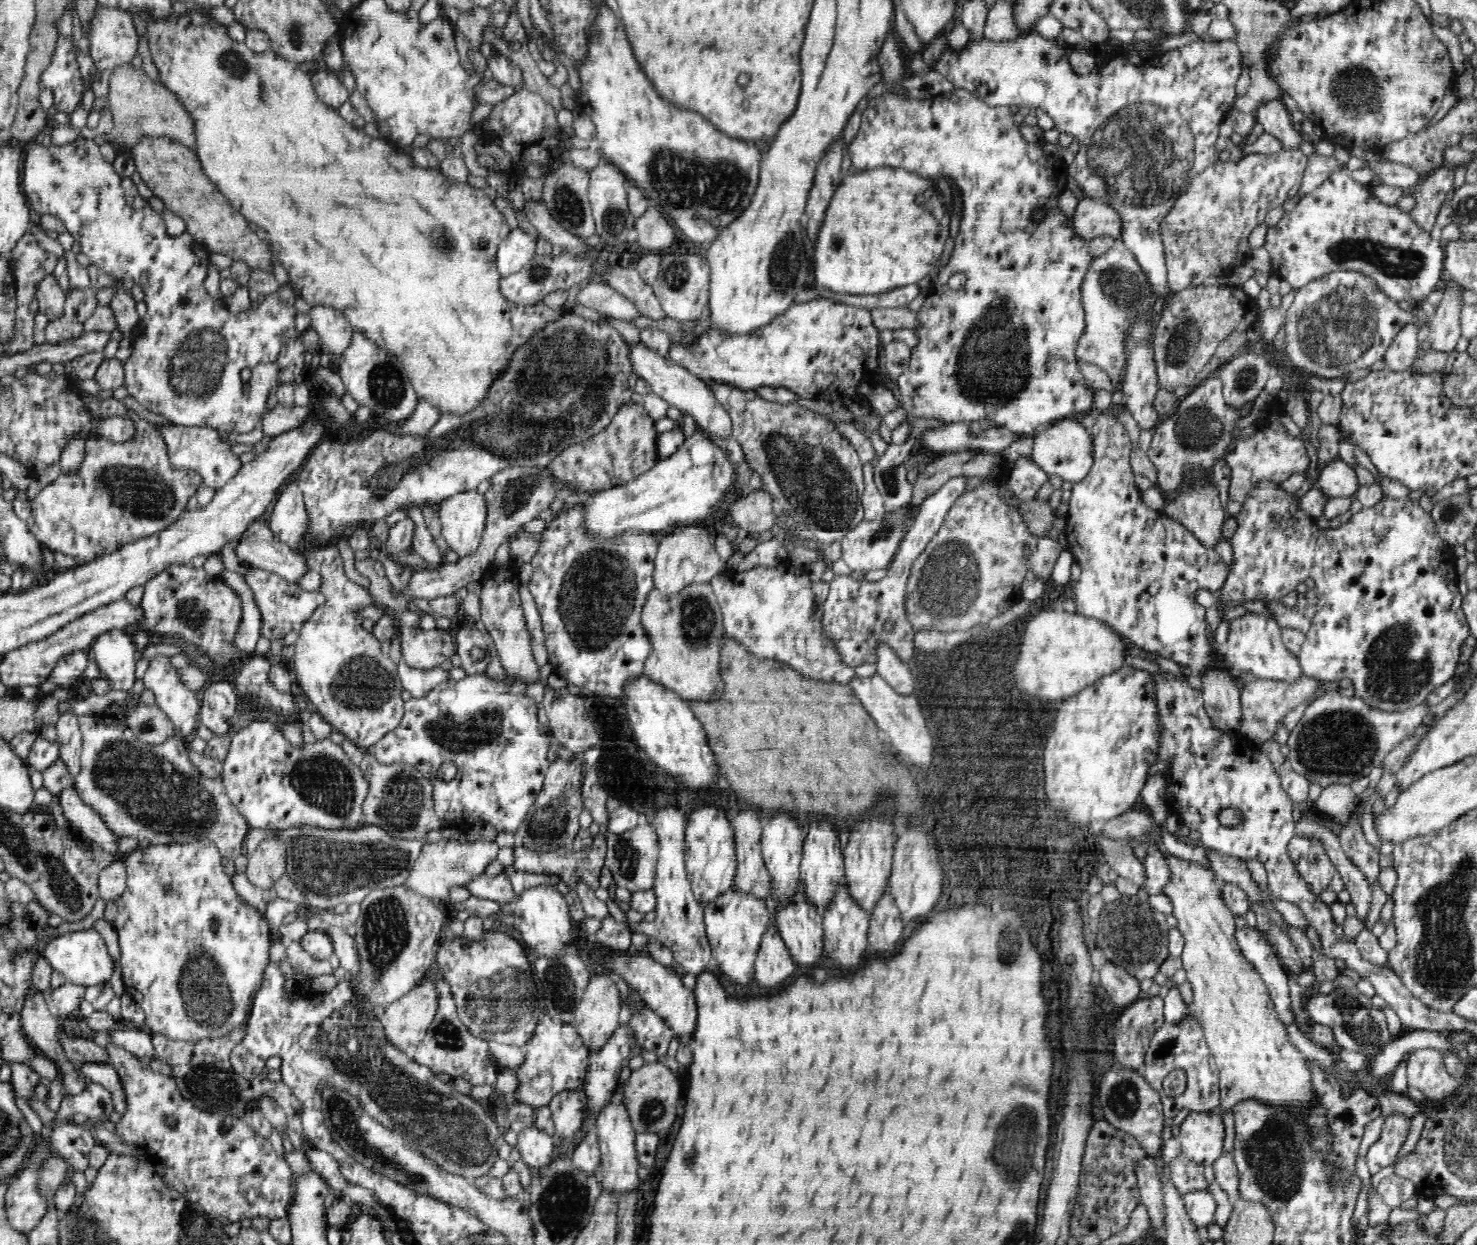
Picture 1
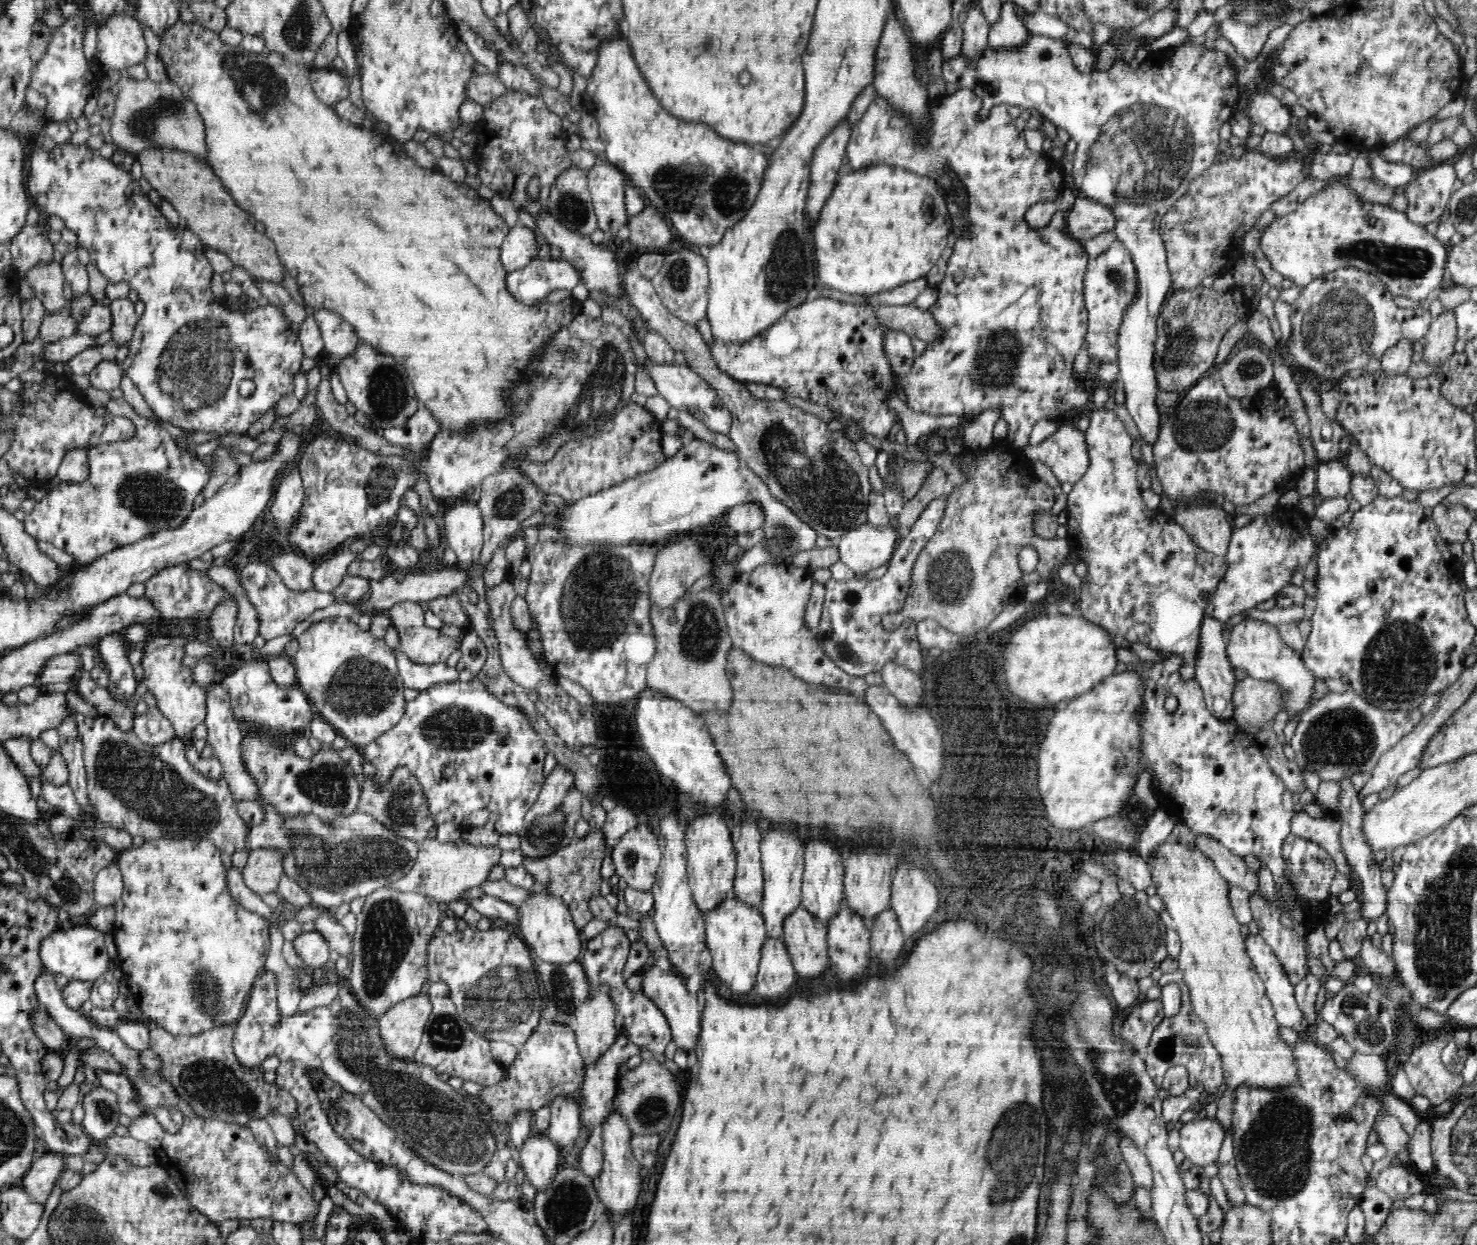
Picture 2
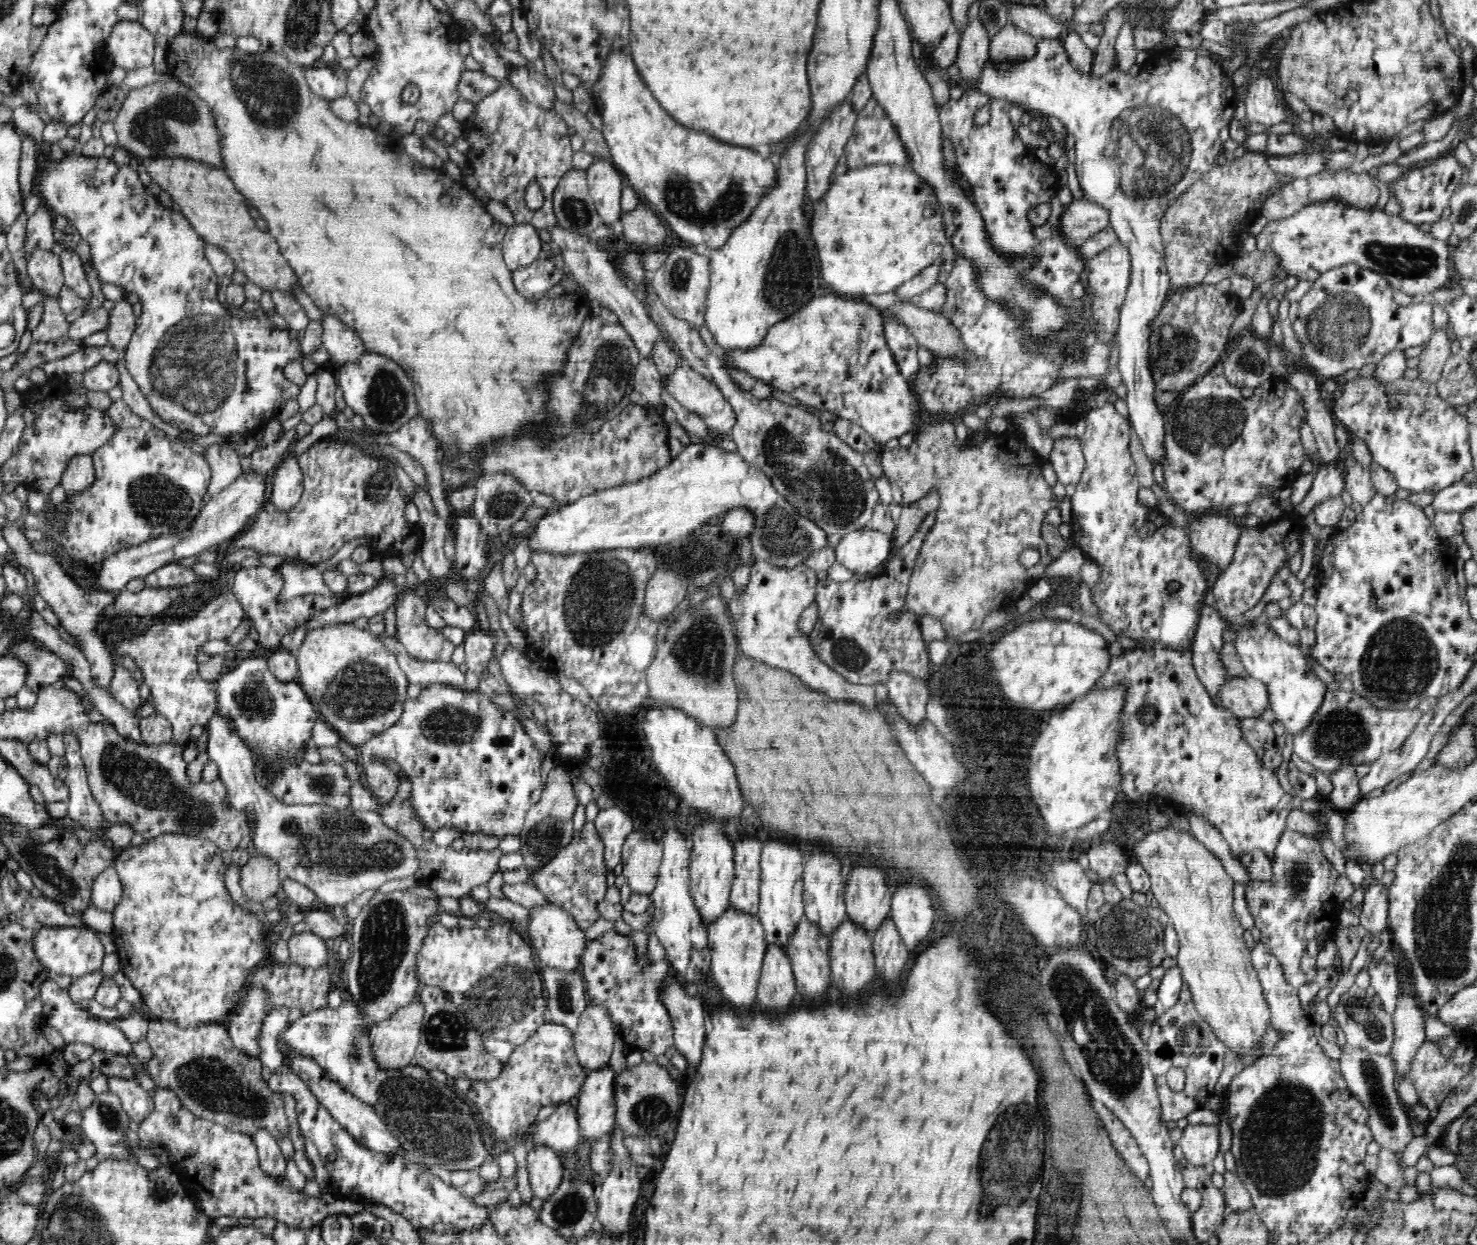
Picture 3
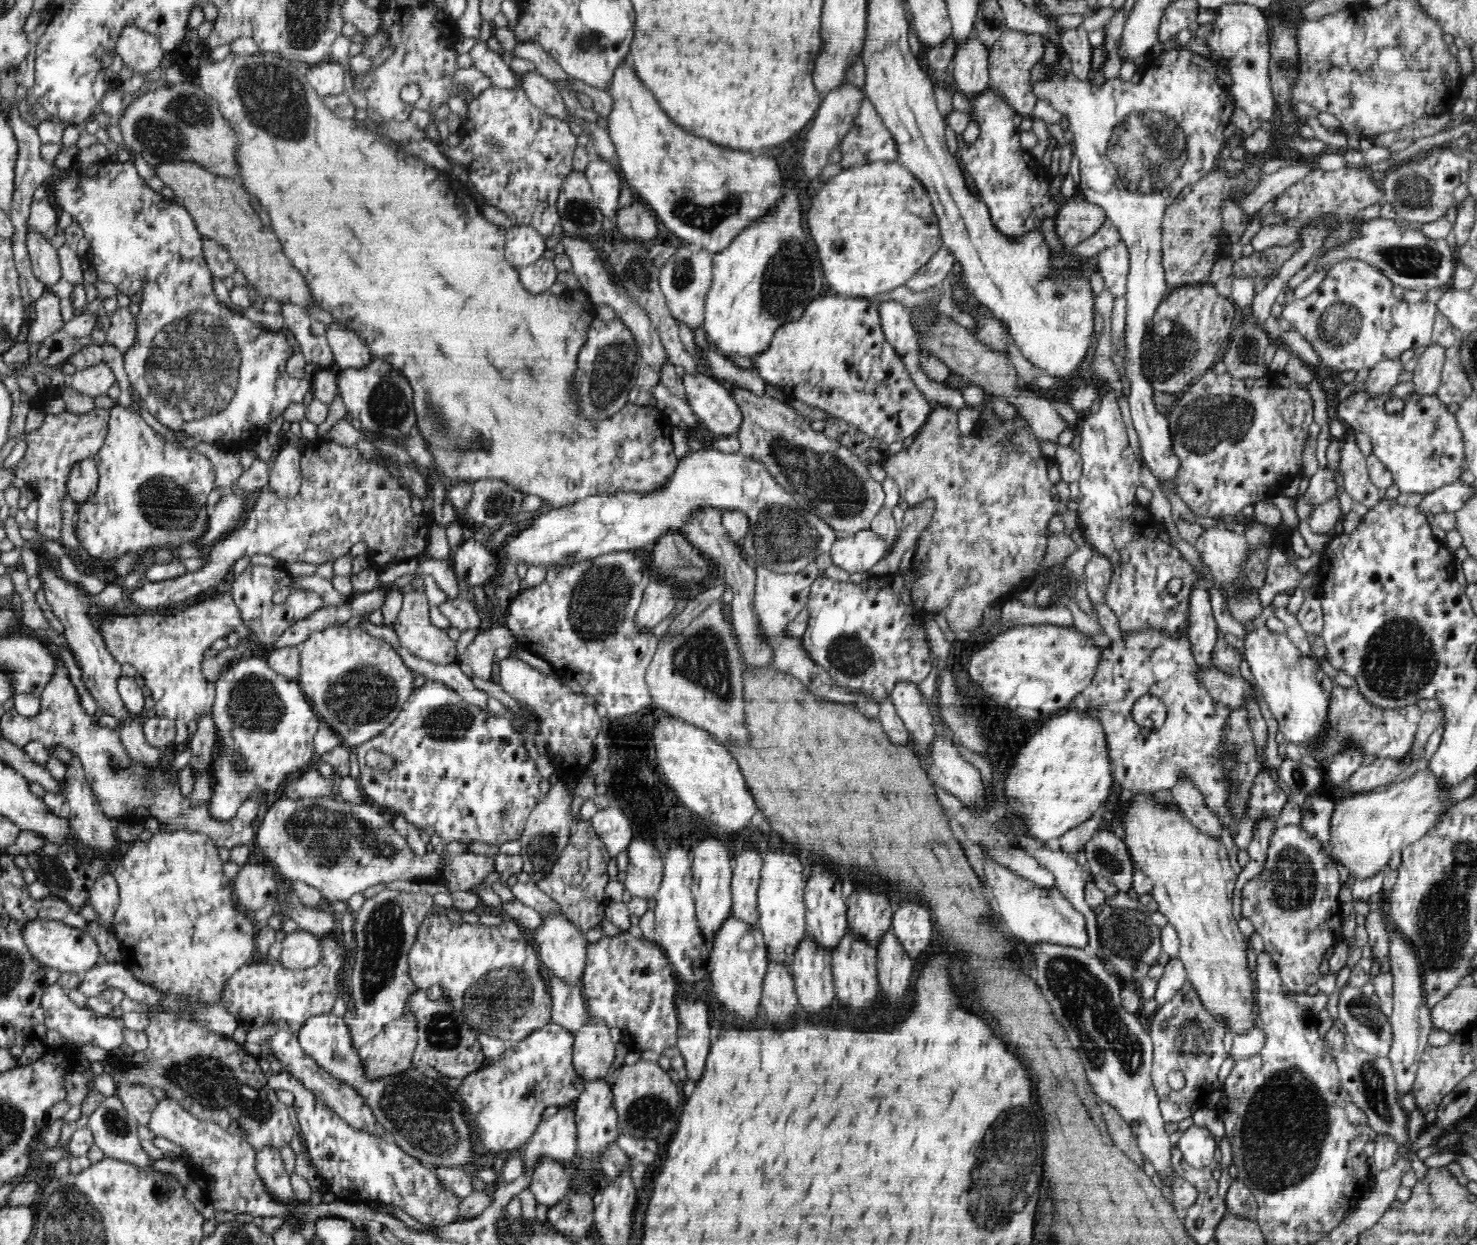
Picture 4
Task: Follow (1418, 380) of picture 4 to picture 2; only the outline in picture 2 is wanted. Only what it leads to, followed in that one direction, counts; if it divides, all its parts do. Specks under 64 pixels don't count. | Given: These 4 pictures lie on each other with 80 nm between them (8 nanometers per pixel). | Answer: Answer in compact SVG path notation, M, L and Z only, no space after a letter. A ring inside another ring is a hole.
M1444 309L1431 322L1427 332L1426 345L1423 351L1423 360L1433 366L1436 374L1441 369L1443 362L1455 353L1454 347L1457 341L1456 315L1453 309Z

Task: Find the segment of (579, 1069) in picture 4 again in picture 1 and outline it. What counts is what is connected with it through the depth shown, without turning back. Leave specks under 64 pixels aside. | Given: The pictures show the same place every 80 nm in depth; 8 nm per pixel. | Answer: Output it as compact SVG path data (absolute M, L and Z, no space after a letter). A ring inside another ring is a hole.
M593 973L578 1006L575 1007L574 1029L590 1054L594 1054L606 1046L620 1026L618 1013L621 1008L620 999L617 998L618 992L615 979L610 976L597 976Z

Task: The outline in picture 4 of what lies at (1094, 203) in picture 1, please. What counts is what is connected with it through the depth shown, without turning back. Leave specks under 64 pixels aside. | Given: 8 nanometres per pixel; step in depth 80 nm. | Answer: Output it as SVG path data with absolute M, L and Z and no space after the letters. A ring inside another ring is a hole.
M1085 200L1062 201L1055 216L1055 231L1062 244L1078 246L1090 238L1107 219L1104 210Z

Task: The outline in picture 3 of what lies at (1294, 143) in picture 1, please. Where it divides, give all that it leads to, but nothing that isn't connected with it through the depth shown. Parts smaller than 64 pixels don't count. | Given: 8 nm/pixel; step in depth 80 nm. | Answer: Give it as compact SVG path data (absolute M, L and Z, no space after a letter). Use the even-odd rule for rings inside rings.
M1260 76L1248 92L1246 121L1248 125L1260 123L1272 127L1285 122L1286 108L1280 105L1278 94L1270 76Z

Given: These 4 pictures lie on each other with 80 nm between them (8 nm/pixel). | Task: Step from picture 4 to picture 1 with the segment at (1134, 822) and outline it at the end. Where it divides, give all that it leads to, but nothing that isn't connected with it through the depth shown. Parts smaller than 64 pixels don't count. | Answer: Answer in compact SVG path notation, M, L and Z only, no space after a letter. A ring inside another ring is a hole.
M1175 856L1166 858L1166 862L1170 866L1172 880L1164 888L1164 894L1172 900L1177 930L1184 937L1181 967L1188 970L1186 980L1192 985L1193 1014L1204 1030L1206 1043L1219 1069L1220 1107L1232 1110L1240 1100L1244 1101L1244 1096L1264 1096L1264 1100L1272 1100L1272 1104L1296 1104L1296 1100L1304 1100L1304 1092L1308 1092L1307 1059L1292 1044L1287 1026L1277 1016L1262 977L1240 952L1238 940L1235 939L1234 914L1216 886L1212 869Z

